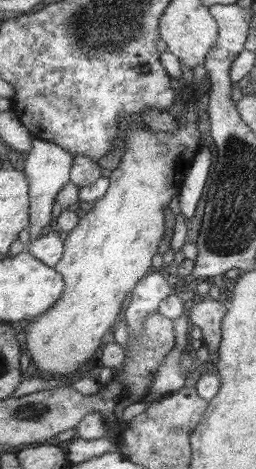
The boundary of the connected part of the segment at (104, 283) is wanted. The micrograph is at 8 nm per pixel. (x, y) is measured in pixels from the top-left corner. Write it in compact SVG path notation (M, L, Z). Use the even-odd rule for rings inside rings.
M185 104L174 128L173 133L151 130L149 127L147 130L123 128L125 154L119 166L108 172L110 186L106 194L95 200L91 210L80 212L79 224L68 233L61 261L56 265L56 272L61 274L67 285L64 293L54 307L32 320L26 328L26 352L41 377L47 374L67 376L83 366L87 358L91 358L99 350L103 336L117 320L123 306L123 296L127 296L129 290L134 290L133 286L149 272L151 260L158 254L159 244L165 233L165 209L170 207L173 196L180 194L183 184L179 180L184 180L196 158L195 152L199 150L201 132L197 128L197 114L193 110L193 104ZM179 172L183 176L177 180Z

